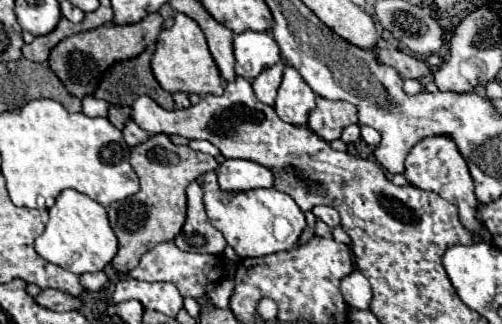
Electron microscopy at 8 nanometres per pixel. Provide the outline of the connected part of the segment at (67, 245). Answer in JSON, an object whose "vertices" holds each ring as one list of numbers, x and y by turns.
{"vertices":[[66,189,58,195,54,207,50,207,50,219,44,233,36,239,36,251,46,261,56,263,76,275,102,271,118,251,118,239,108,223,106,209,92,201,88,195,74,189]]}

